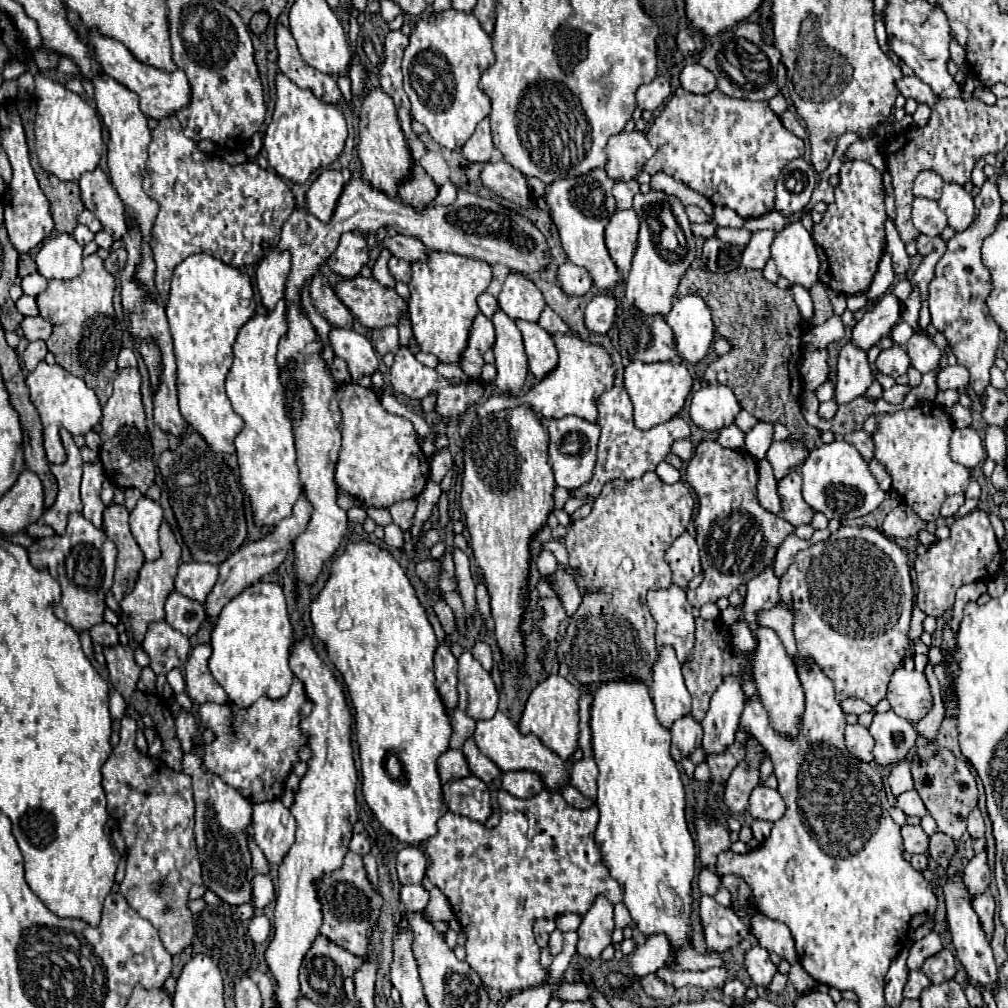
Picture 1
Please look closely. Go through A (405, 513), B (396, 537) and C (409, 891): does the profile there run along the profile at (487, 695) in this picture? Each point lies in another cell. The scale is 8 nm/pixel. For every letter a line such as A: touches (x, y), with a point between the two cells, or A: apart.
A: apart
B: apart
C: apart

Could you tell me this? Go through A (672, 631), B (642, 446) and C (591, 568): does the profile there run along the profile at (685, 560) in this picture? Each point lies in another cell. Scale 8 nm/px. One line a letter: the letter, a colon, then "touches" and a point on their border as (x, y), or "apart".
A: touches (679, 586)
B: apart
C: touches (667, 560)

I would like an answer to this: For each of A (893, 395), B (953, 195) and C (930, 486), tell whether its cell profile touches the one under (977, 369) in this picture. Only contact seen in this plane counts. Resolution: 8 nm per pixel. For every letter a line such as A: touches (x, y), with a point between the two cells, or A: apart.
A: apart
B: touches (973, 217)
C: apart

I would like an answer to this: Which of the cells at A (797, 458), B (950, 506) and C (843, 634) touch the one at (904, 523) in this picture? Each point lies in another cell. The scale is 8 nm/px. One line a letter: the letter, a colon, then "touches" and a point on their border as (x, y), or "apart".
A: apart
B: apart
C: touches (884, 534)

